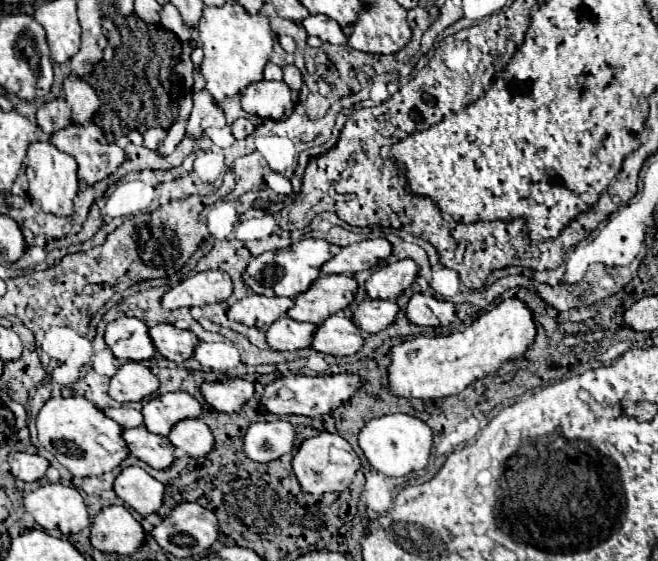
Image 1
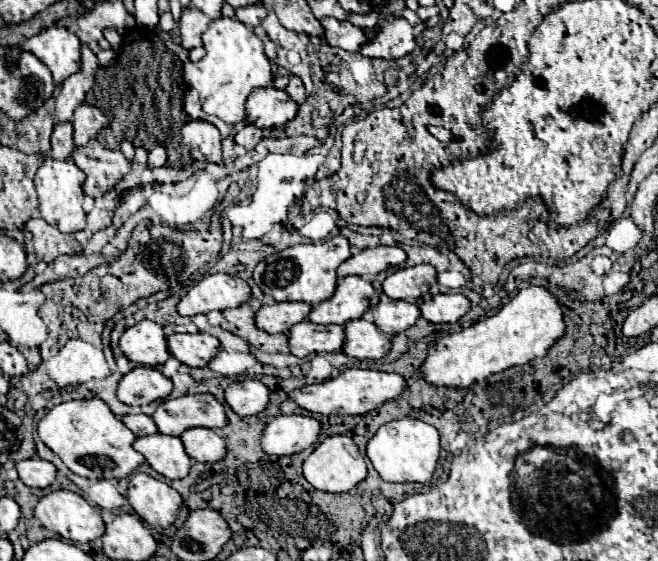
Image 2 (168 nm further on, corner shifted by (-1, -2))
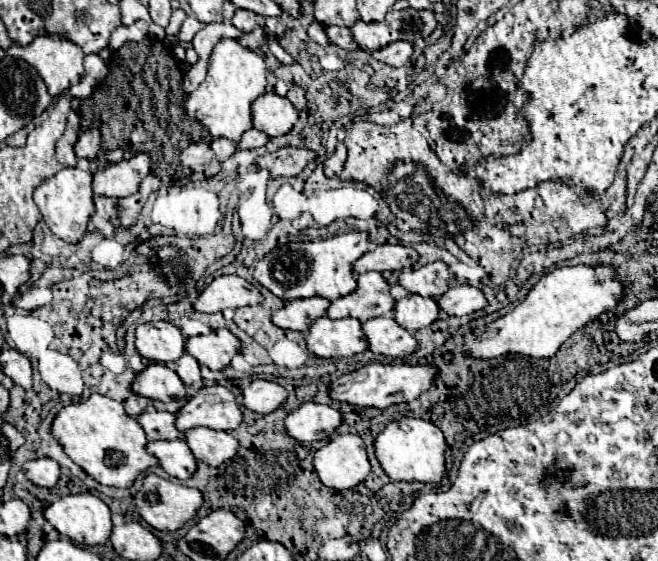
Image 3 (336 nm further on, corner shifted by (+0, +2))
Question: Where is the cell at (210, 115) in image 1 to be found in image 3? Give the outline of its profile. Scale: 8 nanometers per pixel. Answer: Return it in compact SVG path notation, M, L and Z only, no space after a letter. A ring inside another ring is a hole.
M193 142L189 148L181 152L181 164L189 166L195 172L203 172L205 176L215 176L219 172L219 160L215 152L205 142Z

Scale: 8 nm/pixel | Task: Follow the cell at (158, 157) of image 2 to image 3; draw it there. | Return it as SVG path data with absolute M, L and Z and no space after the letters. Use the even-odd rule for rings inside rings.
M135 154L131 160L121 160L107 168L101 168L99 160L91 160L89 170L93 174L95 194L121 198L139 188L141 180L151 172L151 158L149 154Z

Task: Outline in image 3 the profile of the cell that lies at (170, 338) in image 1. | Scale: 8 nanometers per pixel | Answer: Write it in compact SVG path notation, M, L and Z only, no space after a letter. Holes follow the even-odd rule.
M213 330L209 334L185 338L185 352L209 370L225 368L239 352L239 340L229 330Z

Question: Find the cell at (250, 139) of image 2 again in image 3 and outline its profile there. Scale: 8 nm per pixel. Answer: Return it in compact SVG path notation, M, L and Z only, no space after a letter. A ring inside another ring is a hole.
M221 38L215 44L211 58L207 62L207 78L195 92L189 94L185 102L185 110L189 116L197 118L203 126L207 126L215 138L225 136L235 142L241 138L237 142L239 148L247 148L247 150L259 148L269 140L269 136L251 128L251 102L265 92L265 76L267 76L267 66L261 56L241 46L235 38Z

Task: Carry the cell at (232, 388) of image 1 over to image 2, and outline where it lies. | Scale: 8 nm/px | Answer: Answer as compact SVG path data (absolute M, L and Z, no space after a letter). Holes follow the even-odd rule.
M246 378L226 388L226 402L240 416L254 416L266 410L270 402L270 390L260 380Z

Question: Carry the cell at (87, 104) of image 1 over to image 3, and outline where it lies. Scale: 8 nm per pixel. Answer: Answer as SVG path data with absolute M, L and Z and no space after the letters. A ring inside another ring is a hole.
M97 128L83 130L83 132L79 134L77 144L75 144L75 154L77 154L77 158L83 158L83 160L93 160L93 158L97 158L99 140L101 140L101 132L99 132Z

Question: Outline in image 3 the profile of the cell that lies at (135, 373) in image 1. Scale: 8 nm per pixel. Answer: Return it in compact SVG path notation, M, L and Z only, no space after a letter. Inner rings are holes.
M165 364L145 366L145 370L141 370L135 376L135 382L131 382L131 390L135 390L135 394L139 396L161 400L161 402L183 398L187 394L187 388L181 382L181 378Z

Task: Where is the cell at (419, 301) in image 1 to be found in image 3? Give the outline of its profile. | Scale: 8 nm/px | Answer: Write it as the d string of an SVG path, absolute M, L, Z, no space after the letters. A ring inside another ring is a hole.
M453 286L443 296L437 298L439 310L449 316L467 316L471 312L483 310L487 306L485 296L473 286Z

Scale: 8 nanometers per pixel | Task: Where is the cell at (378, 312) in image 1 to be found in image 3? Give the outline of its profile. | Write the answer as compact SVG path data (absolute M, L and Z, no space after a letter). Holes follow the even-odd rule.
M409 294L403 300L397 300L393 310L393 320L411 332L429 326L433 320L437 320L437 316L437 302L433 298L423 298L417 294Z

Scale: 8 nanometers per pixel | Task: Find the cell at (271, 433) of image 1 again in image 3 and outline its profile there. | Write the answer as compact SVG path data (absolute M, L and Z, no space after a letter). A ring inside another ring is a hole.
M305 402L285 418L285 434L297 442L327 440L329 434L341 424L341 412L325 404Z

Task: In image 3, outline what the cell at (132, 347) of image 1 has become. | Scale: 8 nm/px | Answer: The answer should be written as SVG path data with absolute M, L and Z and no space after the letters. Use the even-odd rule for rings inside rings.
M147 322L135 330L137 352L151 362L175 362L185 352L181 330L171 322Z

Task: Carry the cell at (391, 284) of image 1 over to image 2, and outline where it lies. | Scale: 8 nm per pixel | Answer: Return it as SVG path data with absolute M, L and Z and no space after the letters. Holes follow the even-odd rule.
M418 264L392 272L384 282L384 294L394 300L418 300L426 296L436 282L436 268L432 264Z

